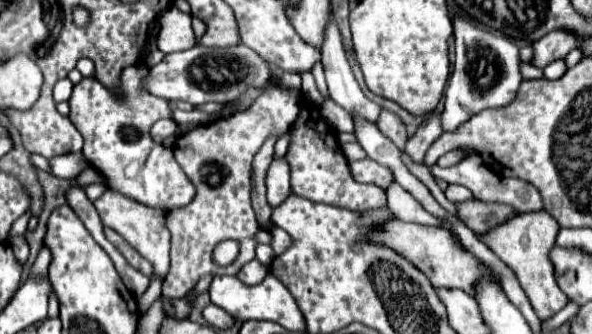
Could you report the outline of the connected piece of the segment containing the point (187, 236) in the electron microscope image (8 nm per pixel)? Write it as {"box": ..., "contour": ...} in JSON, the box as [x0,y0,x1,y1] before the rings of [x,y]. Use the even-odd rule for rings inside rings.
{"box":[162,73,302,299],"contour":[[[280,73],[278,79],[282,79],[282,87],[258,97],[250,111],[208,123],[176,139],[174,157],[196,187],[196,195],[188,205],[166,215],[166,225],[172,233],[172,265],[162,283],[162,295],[166,299],[182,299],[204,275],[238,275],[254,259],[254,235],[260,225],[250,199],[250,163],[270,135],[280,137],[290,129],[290,123],[298,117],[296,103],[302,97],[298,73]],[[226,239],[240,241],[240,255],[232,265],[220,269],[212,263],[212,249]]]}

